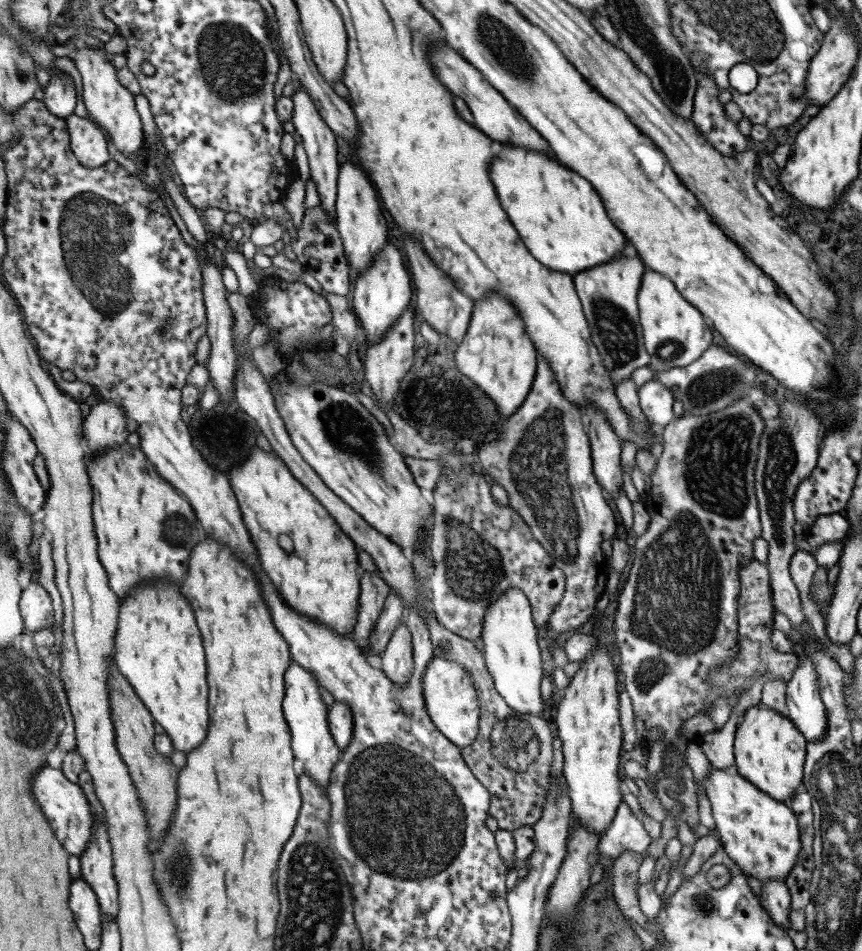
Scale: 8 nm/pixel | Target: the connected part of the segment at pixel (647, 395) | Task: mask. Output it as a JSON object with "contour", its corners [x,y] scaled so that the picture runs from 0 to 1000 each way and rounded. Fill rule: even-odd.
{"contour":[[[756,397],[738,409],[740,426],[747,440],[755,446],[769,450],[781,440],[778,412],[762,399]]]}

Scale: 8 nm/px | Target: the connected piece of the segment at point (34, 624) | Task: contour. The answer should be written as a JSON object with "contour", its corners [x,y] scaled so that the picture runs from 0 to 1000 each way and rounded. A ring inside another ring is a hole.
{"contour":[[[35,613],[28,620],[23,640],[30,664],[36,667],[59,660],[64,654],[61,629],[45,613]]]}

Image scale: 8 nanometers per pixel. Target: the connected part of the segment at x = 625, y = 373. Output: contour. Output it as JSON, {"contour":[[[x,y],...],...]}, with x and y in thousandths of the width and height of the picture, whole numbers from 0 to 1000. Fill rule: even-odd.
{"contour":[[[726,253],[722,267],[706,275],[675,284],[664,291],[676,330],[683,342],[688,364],[693,367],[711,408],[720,400],[730,399],[737,387],[749,385],[753,374],[747,365],[745,345],[740,336],[739,306],[747,287],[739,264]]]}

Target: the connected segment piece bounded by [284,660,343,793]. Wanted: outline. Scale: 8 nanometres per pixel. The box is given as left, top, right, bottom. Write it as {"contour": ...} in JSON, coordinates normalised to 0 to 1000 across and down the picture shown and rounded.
{"contour":[[[340,694],[339,699],[334,702],[334,707],[332,707],[333,723],[329,737],[329,750],[339,768],[339,785],[341,793],[345,798],[352,801],[352,811],[360,814],[370,826],[379,829],[379,834],[382,834],[381,829],[382,825],[385,824],[385,813],[387,812],[387,808],[390,808],[390,803],[394,800],[398,790],[386,774],[384,759],[382,757],[383,746],[377,742],[377,738],[375,738],[375,734],[372,734],[370,720],[369,715],[355,702],[352,702]]]}

